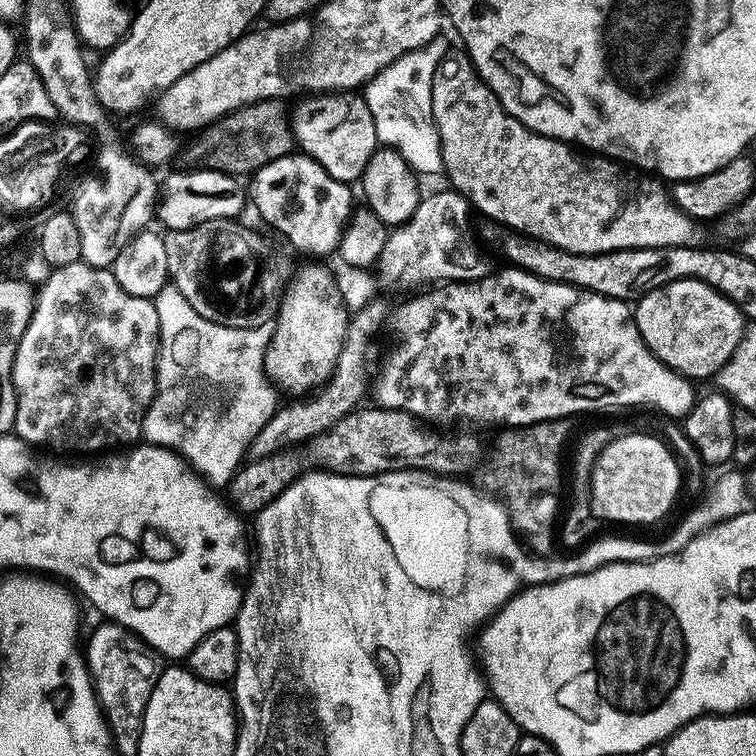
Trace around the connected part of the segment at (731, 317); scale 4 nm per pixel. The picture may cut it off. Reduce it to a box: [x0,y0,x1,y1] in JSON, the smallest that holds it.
[634,280,746,382]

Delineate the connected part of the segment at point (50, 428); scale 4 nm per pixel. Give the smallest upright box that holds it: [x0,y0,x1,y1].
[12,263,160,454]

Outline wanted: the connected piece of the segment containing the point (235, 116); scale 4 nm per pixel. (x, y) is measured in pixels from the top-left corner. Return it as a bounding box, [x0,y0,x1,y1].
[200,100,297,178]

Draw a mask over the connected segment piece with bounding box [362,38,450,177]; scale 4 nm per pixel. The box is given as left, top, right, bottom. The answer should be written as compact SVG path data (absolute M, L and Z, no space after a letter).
M444 38L431 40L426 46L410 50L402 54L402 58L390 62L386 70L368 81L362 92L370 106L370 114L374 114L377 141L383 147L393 148L412 167L413 172L421 177L441 175L444 172L440 135L432 113L432 87L434 70L449 51L450 45Z

